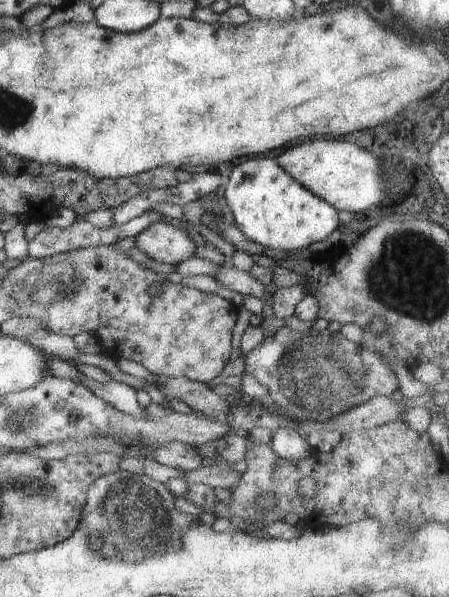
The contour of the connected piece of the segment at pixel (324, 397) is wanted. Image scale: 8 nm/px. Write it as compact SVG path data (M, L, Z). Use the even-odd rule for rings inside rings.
M283 326L261 338L250 351L243 353L243 372L252 375L258 383L267 387L276 407L285 411L289 417L298 421L325 421L339 413L349 411L351 407L377 396L388 396L398 389L395 372L385 367L381 356L367 347L361 347L345 339L341 332L308 330L298 331Z

